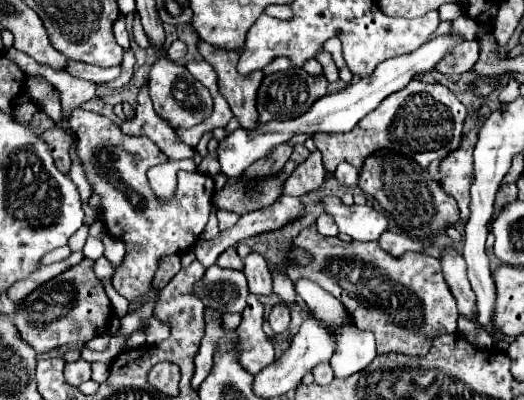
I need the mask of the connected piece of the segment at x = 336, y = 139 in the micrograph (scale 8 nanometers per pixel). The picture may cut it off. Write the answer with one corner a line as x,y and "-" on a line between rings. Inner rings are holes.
413,79
409,87
385,97
385,103
363,117
361,123
357,123
357,127
353,127
349,133
327,133
313,137
317,149
323,153
323,165
327,173
333,173
335,167
345,159
361,169
365,159
379,149
399,151
407,159
415,159
421,167
427,167
431,161
443,159
459,147
465,119
467,109
451,89
443,87
441,83

